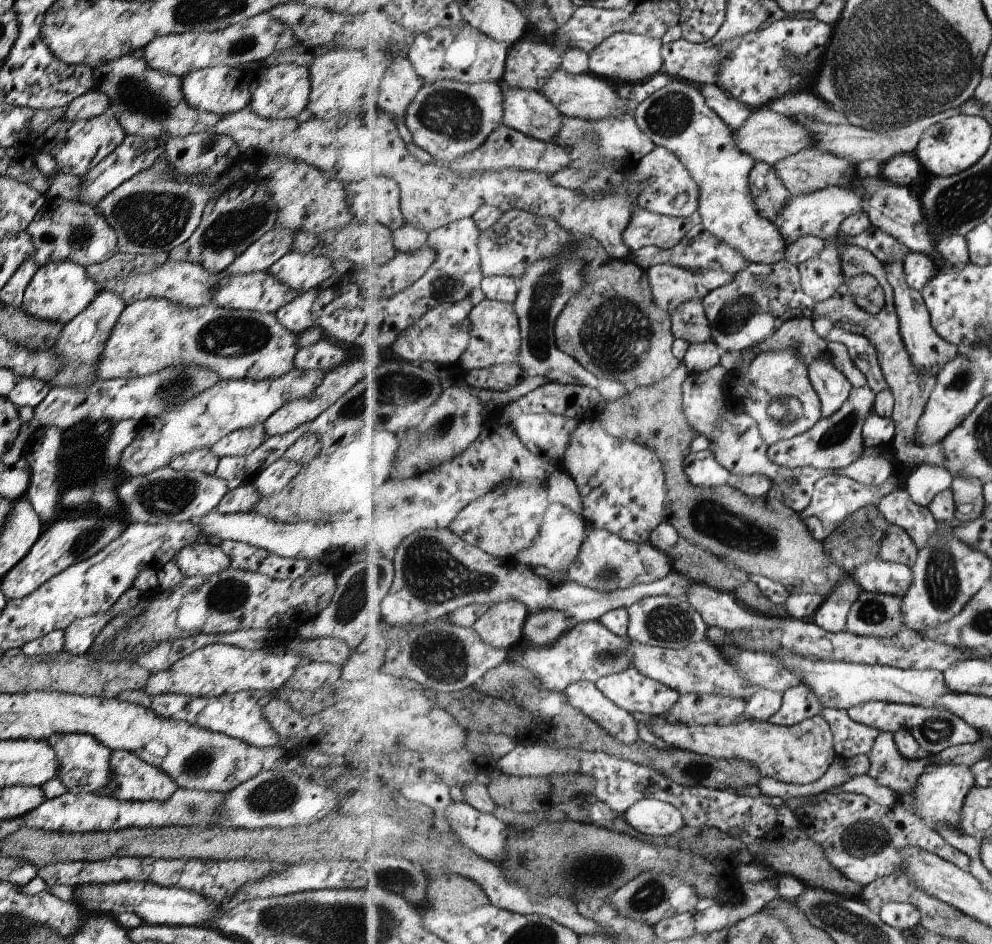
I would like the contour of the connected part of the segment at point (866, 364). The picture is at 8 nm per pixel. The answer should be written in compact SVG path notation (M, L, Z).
M835 327L829 331L825 339L843 343L850 352L850 357L857 365L857 368L866 376L867 384L876 392L881 392L887 388L888 382L884 375L878 350L868 339L868 336L852 333L845 329Z

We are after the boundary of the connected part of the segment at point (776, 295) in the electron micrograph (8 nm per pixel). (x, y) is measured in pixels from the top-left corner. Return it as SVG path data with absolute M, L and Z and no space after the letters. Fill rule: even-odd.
M781 260L772 265L752 263L739 271L733 282L712 290L703 301L712 322L715 343L722 351L747 351L775 334L789 319L815 319L816 302L803 292L801 281L798 265Z

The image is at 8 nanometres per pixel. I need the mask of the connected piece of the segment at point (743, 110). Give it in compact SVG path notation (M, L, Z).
M718 84L700 86L709 106L734 130L750 118L753 109L733 98Z

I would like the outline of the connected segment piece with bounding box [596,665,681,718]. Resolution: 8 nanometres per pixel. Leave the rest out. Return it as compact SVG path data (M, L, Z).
M635 665L600 678L596 685L617 706L650 717L665 717L681 697L678 690L644 675Z

